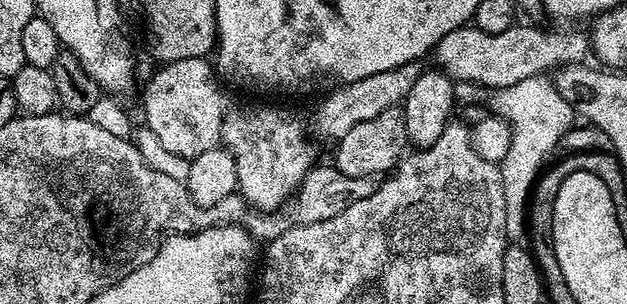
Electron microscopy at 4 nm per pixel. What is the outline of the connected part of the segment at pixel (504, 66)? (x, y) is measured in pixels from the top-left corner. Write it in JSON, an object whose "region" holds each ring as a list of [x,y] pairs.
{"region":[[[517,22],[502,30],[502,34],[486,34],[475,26],[450,30],[434,49],[439,71],[453,82],[477,84],[484,90],[510,87],[526,78],[543,76],[566,64],[587,61],[590,56],[590,40],[580,32],[547,32],[544,28],[531,28]]]}

